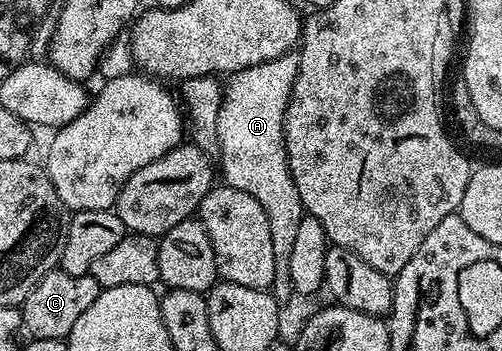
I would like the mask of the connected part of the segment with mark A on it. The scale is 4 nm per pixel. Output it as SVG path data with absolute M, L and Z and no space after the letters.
M291 51L263 65L229 74L227 81L230 82L225 82L222 91L218 120L221 180L236 187L236 191L248 191L248 195L264 207L272 231L272 255L276 255L276 267L282 275L288 271L288 259L292 256L296 231L304 215L296 183L292 183L284 143L284 119L297 70L298 55Z

